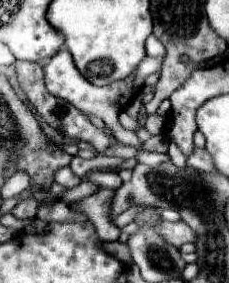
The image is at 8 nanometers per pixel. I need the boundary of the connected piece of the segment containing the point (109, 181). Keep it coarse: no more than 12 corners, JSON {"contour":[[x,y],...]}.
{"contour":[[96,173],[90,181],[106,189],[122,185],[118,173]]}

